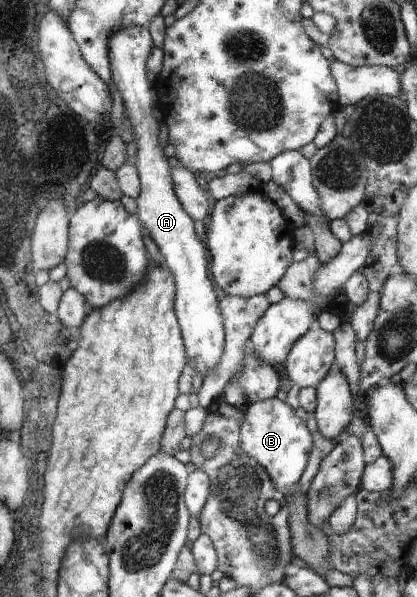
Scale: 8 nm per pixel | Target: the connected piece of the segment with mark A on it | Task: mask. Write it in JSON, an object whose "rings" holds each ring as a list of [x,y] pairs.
{"rings":[[[124,26],[116,30],[108,42],[111,59],[111,79],[122,94],[123,108],[126,108],[130,126],[136,142],[136,166],[140,181],[140,196],[137,198],[137,217],[144,226],[145,234],[156,242],[160,249],[162,263],[172,272],[175,279],[175,313],[183,327],[184,342],[187,345],[190,371],[200,374],[216,368],[224,352],[224,328],[221,310],[218,310],[212,280],[208,278],[208,260],[204,246],[200,244],[192,217],[176,198],[175,185],[170,178],[170,163],[160,146],[160,126],[154,118],[154,96],[152,84],[146,78],[146,60],[155,46],[151,31],[140,26]]]}

